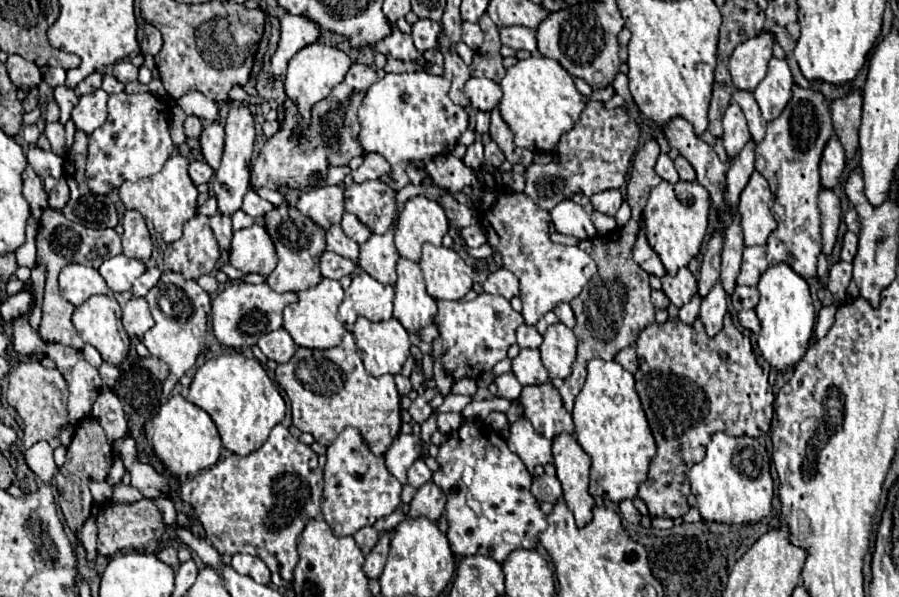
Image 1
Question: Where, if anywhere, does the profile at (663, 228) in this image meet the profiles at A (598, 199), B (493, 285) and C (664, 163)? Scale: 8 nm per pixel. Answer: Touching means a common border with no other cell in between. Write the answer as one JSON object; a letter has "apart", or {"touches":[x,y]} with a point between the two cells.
{"A":"apart","B":"apart","C":{"touches":[671,183]}}

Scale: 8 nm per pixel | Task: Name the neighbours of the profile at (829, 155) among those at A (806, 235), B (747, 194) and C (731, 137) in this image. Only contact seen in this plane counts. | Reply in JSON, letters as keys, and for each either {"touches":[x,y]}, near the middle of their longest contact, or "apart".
{"A":{"touches":[821,160]},"B":"apart","C":"apart"}

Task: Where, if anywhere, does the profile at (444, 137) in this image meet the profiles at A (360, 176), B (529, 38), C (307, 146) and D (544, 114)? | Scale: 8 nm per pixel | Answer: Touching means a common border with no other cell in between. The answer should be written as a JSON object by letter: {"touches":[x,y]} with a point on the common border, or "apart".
{"A":{"touches":[383,159]},"B":"apart","C":{"touches":[357,116]},"D":"apart"}

